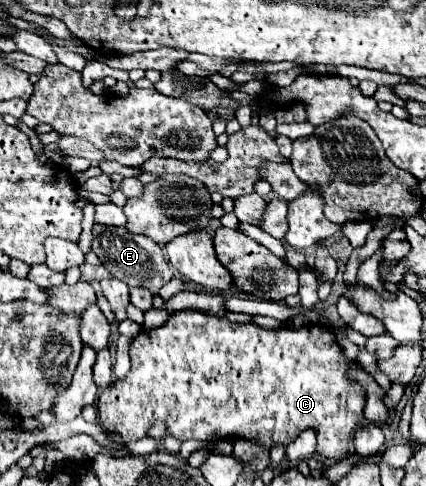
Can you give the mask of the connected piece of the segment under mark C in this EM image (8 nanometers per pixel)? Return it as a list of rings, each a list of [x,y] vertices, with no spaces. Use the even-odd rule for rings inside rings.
[[[181,310],[181,312],[173,312],[169,316],[169,320],[155,328],[155,330],[143,330],[141,334],[137,334],[131,342],[131,370],[129,374],[123,378],[123,380],[117,380],[115,384],[111,384],[111,388],[105,388],[99,398],[97,398],[97,410],[99,410],[99,424],[105,426],[105,428],[115,428],[121,438],[125,442],[133,442],[133,440],[139,440],[147,434],[149,426],[155,422],[155,420],[163,420],[167,422],[167,428],[169,428],[169,434],[175,436],[177,440],[207,440],[207,442],[213,442],[213,440],[223,440],[223,438],[245,438],[245,440],[257,440],[261,446],[267,446],[267,450],[271,450],[275,444],[283,444],[287,446],[289,442],[293,442],[303,430],[315,430],[317,432],[317,450],[315,454],[323,456],[323,458],[329,458],[329,460],[341,460],[347,456],[349,452],[349,440],[351,440],[351,434],[355,432],[357,426],[361,426],[365,420],[363,420],[363,408],[365,408],[365,388],[347,376],[353,360],[347,360],[333,330],[327,328],[327,326],[321,326],[321,324],[305,324],[297,330],[293,328],[277,328],[277,330],[267,330],[267,328],[261,328],[257,324],[235,324],[235,322],[229,322],[227,318],[217,318],[217,316],[209,316],[205,312],[197,312],[197,310]]]

